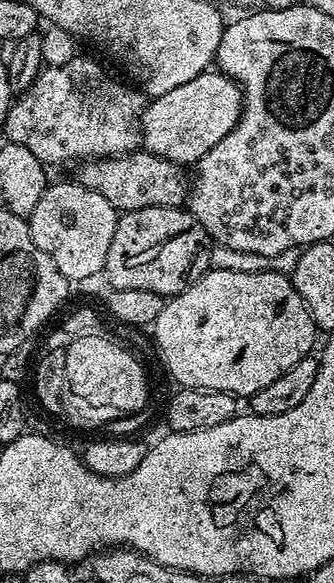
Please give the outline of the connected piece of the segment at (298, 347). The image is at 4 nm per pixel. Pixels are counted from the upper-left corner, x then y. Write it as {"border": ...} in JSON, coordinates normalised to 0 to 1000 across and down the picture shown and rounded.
{"border":[[[632,461],[536,506],[506,508],[485,521],[479,544],[455,556],[458,593],[467,599],[473,593],[473,609],[533,664],[668,671],[704,681],[763,678],[790,660],[814,660],[826,647],[874,633],[886,619],[931,607],[943,600],[940,573],[940,547],[898,503],[886,503],[871,473],[823,465],[707,468]]]}

